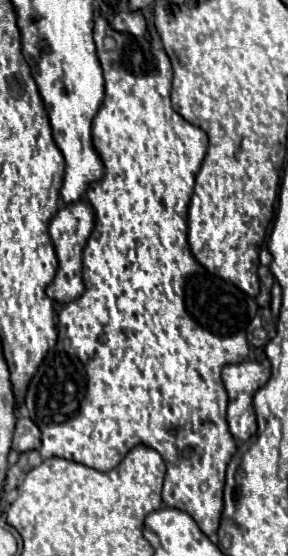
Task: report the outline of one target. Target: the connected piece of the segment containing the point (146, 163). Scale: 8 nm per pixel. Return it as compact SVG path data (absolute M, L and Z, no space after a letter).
M98 16L94 22L94 38L96 38L96 48L98 48L98 58L100 58L100 64L104 70L106 92L104 92L104 102L102 102L102 106L100 106L100 110L92 122L92 138L94 138L94 148L104 162L106 174L100 182L92 184L86 192L86 200L94 208L94 216L96 216L96 222L94 222L96 226L94 226L94 230L88 238L88 244L83 250L82 279L84 286L86 286L86 292L78 300L66 304L60 310L60 314L58 314L58 342L56 342L54 354L66 354L66 356L46 356L42 360L42 364L38 366L38 372L34 374L34 378L28 384L26 408L30 412L32 422L42 432L42 446L38 450L42 458L58 456L58 458L80 462L80 464L94 468L94 470L100 470L100 472L108 472L120 464L120 460L128 454L128 450L132 450L132 446L146 444L150 448L154 448L158 454L162 454L164 462L168 460L168 472L166 472L166 482L164 482L164 490L162 490L162 500L166 502L166 506L188 512L196 520L196 524L200 526L200 530L206 536L212 536L218 530L223 511L224 472L226 472L226 466L228 466L232 454L236 452L236 440L232 438L232 434L228 430L228 422L226 422L228 396L226 396L226 388L222 384L220 372L226 364L244 362L244 358L248 356L248 350L250 350L250 344L246 340L246 328L250 322L248 302L246 302L246 294L240 288L236 288L234 284L224 284L220 278L208 274L206 268L194 260L190 246L188 246L188 236L186 236L188 204L190 204L192 190L194 190L194 178L196 178L200 164L202 164L206 150L208 150L208 136L202 128L186 122L170 104L172 64L168 60L168 54L160 46L152 46L152 42L148 42L146 38L136 38L136 36L132 38L128 34L116 32L108 24L108 20L102 16Z

